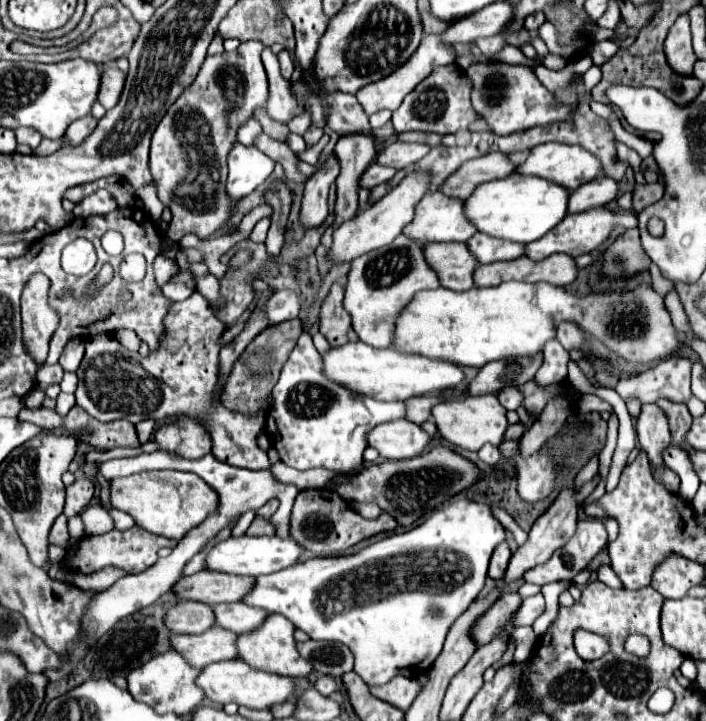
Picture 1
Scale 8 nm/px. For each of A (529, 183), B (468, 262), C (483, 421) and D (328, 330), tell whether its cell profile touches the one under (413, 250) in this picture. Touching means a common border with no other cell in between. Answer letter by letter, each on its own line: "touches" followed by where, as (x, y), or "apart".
A: apart
B: touches (431, 266)
C: apart
D: touches (349, 312)

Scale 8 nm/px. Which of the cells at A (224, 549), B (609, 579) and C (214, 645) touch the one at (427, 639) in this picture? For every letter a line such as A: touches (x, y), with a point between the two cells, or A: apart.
A: touches (279, 570)
B: apart
C: apart

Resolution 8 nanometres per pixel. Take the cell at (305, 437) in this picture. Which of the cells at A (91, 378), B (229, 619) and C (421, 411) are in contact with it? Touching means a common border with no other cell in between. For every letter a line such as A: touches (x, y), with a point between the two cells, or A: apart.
A: touches (265, 421)
B: apart
C: touches (406, 409)

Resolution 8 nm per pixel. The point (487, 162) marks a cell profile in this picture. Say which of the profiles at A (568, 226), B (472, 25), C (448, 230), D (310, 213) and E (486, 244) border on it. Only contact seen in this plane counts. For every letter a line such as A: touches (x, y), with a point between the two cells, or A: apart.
A: apart
B: apart
C: touches (451, 196)
D: apart
E: apart

